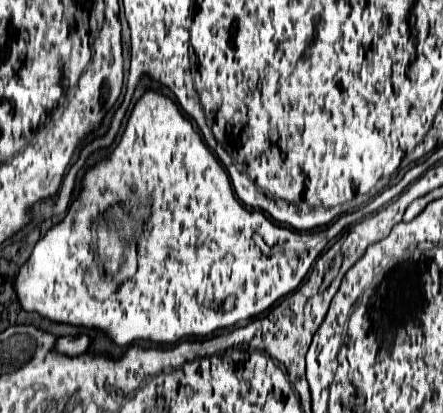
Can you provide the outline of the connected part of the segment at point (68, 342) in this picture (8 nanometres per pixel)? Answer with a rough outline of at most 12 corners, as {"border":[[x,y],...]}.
{"border":[[88,335],[60,337],[54,351],[64,355],[82,355]]}

